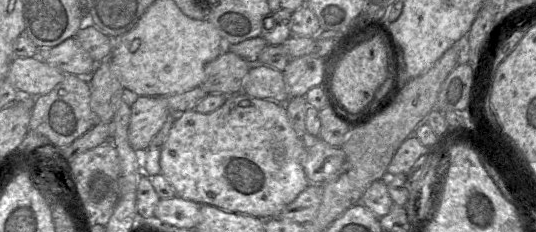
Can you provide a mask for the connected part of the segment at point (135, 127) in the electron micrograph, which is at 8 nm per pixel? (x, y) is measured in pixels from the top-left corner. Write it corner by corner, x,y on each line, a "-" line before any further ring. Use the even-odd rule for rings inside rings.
139,96
131,104
128,140
132,149
140,155
151,139
162,128
171,110
162,97

